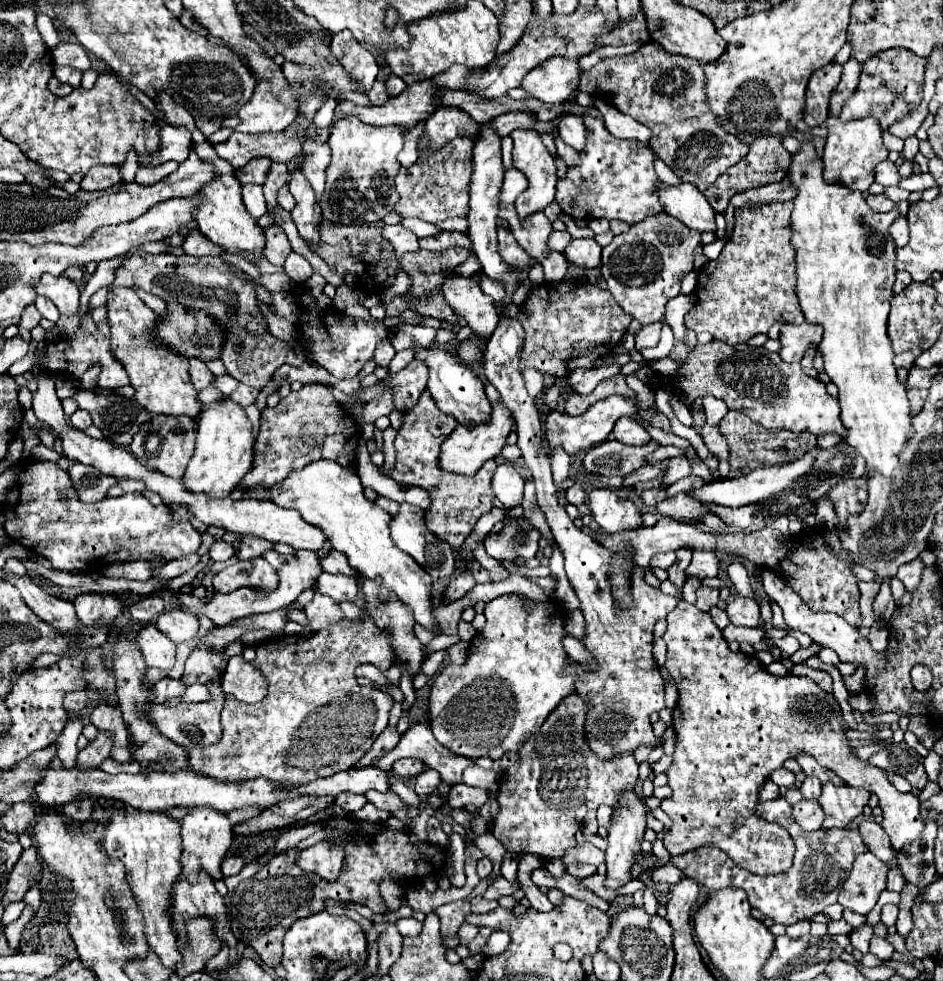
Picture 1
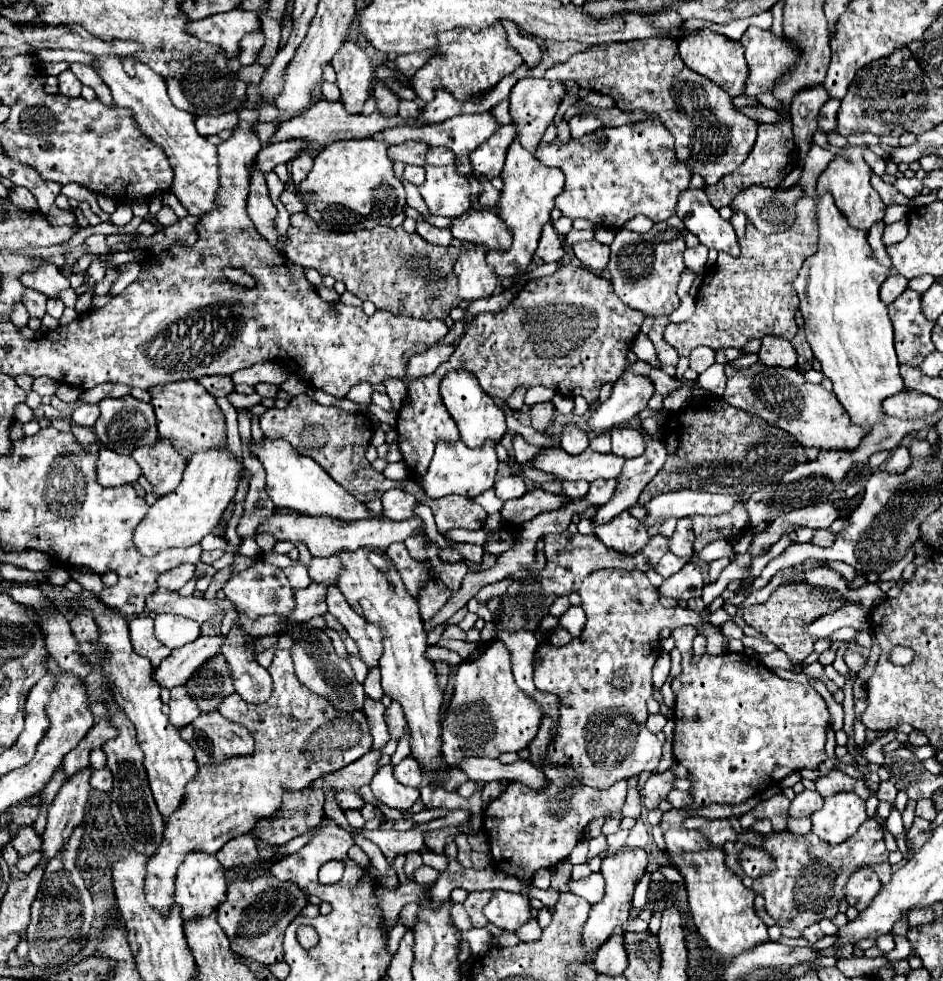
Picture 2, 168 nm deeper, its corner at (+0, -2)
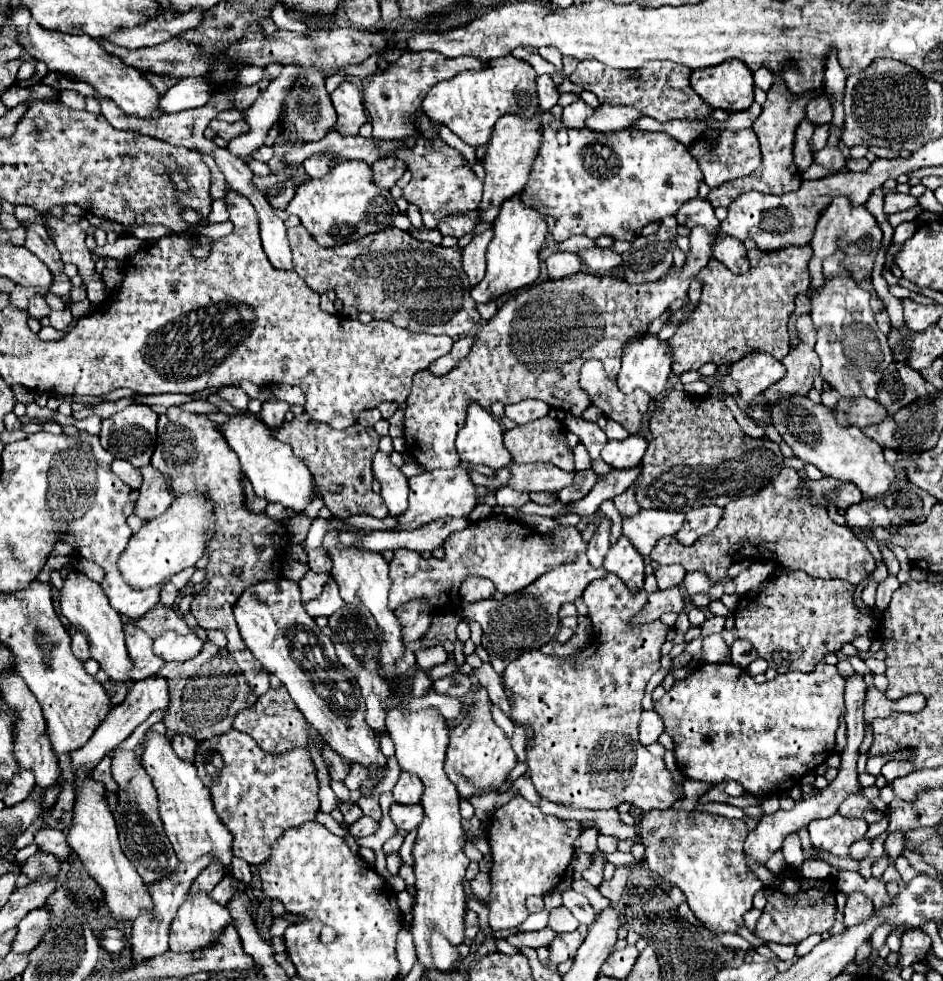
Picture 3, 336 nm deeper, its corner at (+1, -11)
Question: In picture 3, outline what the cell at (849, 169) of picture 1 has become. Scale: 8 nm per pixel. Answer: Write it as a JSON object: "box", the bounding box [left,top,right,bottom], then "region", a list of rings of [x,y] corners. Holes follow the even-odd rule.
{"box":[809,196,881,292],"region":[[[839,196],[831,202],[831,206],[821,214],[817,228],[815,228],[815,236],[809,242],[809,246],[813,248],[813,258],[809,262],[809,276],[811,276],[811,286],[809,290],[817,292],[823,282],[825,282],[825,274],[823,274],[823,258],[835,254],[835,250],[843,250],[845,252],[845,260],[843,260],[843,268],[855,278],[855,280],[863,280],[871,276],[873,264],[875,264],[875,256],[881,248],[881,228],[875,222],[875,218],[869,214],[869,210],[865,206],[851,206],[851,202],[847,202],[847,198]]]}

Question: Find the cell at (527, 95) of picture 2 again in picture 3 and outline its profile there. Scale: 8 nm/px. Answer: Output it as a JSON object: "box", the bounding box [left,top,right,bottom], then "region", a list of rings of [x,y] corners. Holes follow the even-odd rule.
{"box":[477,112,541,222],"region":[[[541,112],[535,118],[527,118],[527,122],[523,122],[523,118],[519,116],[505,114],[495,124],[493,136],[489,140],[485,160],[483,160],[485,190],[483,190],[483,200],[479,204],[479,210],[477,210],[479,222],[493,222],[501,210],[501,204],[513,198],[515,194],[519,194],[523,186],[527,184],[531,166],[535,162],[535,154],[539,150],[539,118],[541,118]]]}

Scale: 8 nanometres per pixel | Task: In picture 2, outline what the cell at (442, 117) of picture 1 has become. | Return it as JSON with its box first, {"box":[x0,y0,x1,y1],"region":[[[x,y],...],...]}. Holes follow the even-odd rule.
{"box":[388,141,430,165],"region":[[[404,141],[400,145],[390,147],[388,155],[392,157],[392,161],[402,161],[406,165],[424,165],[428,149],[430,147],[424,141]]]}

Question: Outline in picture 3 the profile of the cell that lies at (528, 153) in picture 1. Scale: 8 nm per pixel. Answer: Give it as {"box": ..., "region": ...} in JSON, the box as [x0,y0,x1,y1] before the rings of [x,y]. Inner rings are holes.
{"box":[471,196,547,302],"region":[[[515,196],[501,206],[493,230],[495,236],[489,242],[489,250],[487,250],[487,274],[471,290],[471,298],[475,302],[497,300],[507,292],[533,286],[539,278],[539,250],[547,236],[547,224],[543,222],[543,214],[539,210],[533,210],[533,206],[523,204],[521,198]]]}

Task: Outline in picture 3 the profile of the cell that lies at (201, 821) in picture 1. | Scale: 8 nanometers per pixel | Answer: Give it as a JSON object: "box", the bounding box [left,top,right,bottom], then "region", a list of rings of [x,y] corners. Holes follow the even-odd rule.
{"box":[169,894,231,952],"region":[[[189,894],[183,906],[179,908],[169,934],[169,948],[173,952],[195,952],[209,946],[215,946],[221,932],[231,924],[231,914],[225,910],[225,906],[219,906],[209,898],[209,894]]]}

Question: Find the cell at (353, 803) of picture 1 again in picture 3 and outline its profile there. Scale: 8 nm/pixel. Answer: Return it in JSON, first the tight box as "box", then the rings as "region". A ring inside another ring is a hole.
{"box":[341,802,363,826],"region":[[[343,802],[341,812],[343,812],[343,818],[345,818],[345,822],[347,822],[349,826],[351,826],[353,822],[357,822],[357,820],[363,816],[361,808],[359,808],[357,804],[349,804],[349,802]]]}

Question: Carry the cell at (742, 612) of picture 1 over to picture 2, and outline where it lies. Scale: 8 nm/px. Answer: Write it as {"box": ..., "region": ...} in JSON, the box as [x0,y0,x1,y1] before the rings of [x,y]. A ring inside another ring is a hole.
{"box":[742,583,838,663],"region":[[[794,583],[794,585],[782,585],[782,591],[774,591],[770,599],[762,605],[752,605],[742,609],[742,617],[748,625],[752,625],[756,631],[766,635],[774,645],[778,645],[792,663],[804,661],[812,653],[814,641],[802,631],[804,623],[810,623],[826,613],[832,613],[838,609],[838,597],[822,597],[822,591],[812,591],[806,583]]]}

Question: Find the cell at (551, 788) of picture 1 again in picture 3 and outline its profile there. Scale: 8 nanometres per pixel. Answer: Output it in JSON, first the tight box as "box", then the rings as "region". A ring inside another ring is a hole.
{"box":[487,798,581,930],"region":[[[515,798],[495,810],[487,832],[487,842],[493,858],[493,868],[489,872],[489,926],[493,930],[515,928],[527,920],[527,896],[543,896],[561,882],[565,868],[575,858],[573,842],[579,834],[581,830],[569,828],[563,820],[543,814],[533,804],[525,804],[525,798]]]}

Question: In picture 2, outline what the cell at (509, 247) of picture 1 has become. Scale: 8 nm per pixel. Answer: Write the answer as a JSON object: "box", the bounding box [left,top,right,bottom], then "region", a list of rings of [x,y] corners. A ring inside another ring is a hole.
{"box":[450,211,512,251],"region":[[[476,211],[456,219],[450,231],[456,239],[486,245],[488,251],[506,251],[512,245],[512,233],[506,227],[508,225],[498,215],[490,211]]]}

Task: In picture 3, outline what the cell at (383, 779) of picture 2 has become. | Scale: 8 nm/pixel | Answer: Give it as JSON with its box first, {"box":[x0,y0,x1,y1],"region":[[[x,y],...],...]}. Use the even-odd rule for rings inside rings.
{"box":[389,804,423,832],"region":[[[393,804],[389,814],[391,814],[391,820],[395,822],[395,826],[403,832],[411,832],[423,820],[423,808],[419,804],[411,804],[411,806]]]}

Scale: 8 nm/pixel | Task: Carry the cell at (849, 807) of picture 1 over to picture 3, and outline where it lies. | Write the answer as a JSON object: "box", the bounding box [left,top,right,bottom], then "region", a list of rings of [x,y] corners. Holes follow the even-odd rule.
{"box":[807,814,869,856],"region":[[[833,814],[831,818],[811,822],[807,828],[815,848],[831,852],[833,856],[849,856],[851,844],[861,840],[869,826],[859,818],[843,818],[841,814]]]}

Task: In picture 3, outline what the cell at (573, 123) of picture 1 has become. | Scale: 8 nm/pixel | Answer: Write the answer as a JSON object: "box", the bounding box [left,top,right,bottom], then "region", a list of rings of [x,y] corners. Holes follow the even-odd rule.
{"box":[587,104,643,132],"region":[[[603,104],[595,110],[595,114],[591,118],[587,118],[587,128],[599,130],[599,132],[615,132],[615,130],[629,128],[639,118],[643,118],[643,112],[639,112],[631,106]]]}

